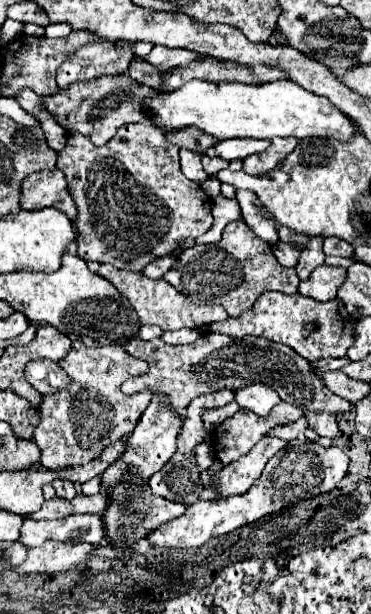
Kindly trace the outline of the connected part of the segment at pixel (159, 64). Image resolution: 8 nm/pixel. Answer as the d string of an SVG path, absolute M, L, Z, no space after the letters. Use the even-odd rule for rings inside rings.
M154 46L152 52L144 56L142 60L148 60L148 64L152 64L160 74L166 74L170 68L176 68L186 62L202 60L202 56L196 52L188 52L188 50L172 50L164 46Z

